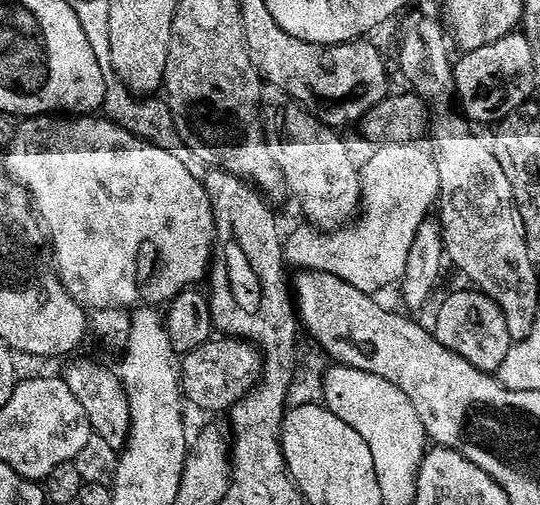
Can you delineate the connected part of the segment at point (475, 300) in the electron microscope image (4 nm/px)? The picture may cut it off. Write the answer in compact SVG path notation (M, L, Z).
M478 291L471 293L455 293L439 309L435 317L433 332L449 351L471 363L482 373L498 374L501 363L505 363L505 355L509 355L513 344L509 335L508 324L501 307Z

